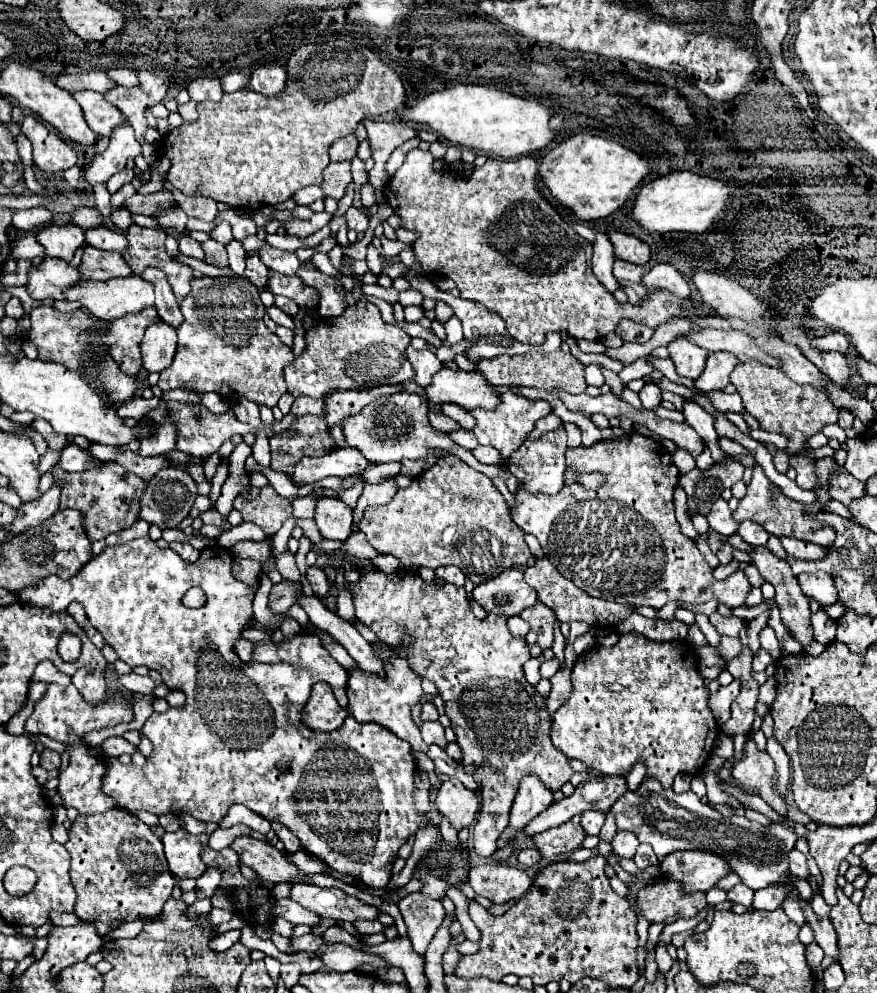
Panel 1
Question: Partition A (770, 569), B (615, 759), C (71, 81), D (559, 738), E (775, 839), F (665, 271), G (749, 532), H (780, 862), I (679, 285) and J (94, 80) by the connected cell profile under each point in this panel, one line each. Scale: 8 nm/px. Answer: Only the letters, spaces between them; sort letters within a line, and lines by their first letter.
A
B D
C J
E H
F I
G

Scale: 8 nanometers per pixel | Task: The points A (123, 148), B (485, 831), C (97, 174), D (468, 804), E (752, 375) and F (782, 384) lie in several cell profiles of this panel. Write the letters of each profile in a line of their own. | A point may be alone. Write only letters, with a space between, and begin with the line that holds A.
A C
B
D
E F

